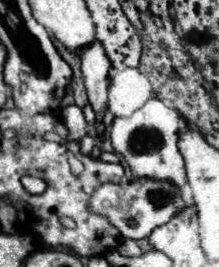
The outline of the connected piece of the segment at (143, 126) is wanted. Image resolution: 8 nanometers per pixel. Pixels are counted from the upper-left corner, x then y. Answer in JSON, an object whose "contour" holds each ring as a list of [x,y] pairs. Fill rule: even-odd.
{"contour":[[[149,99],[135,115],[131,117],[115,117],[111,125],[111,143],[115,153],[121,153],[131,167],[135,177],[149,179],[169,179],[183,187],[187,183],[183,157],[177,147],[177,131],[183,127],[185,119],[173,107],[167,107],[159,99]]]}

